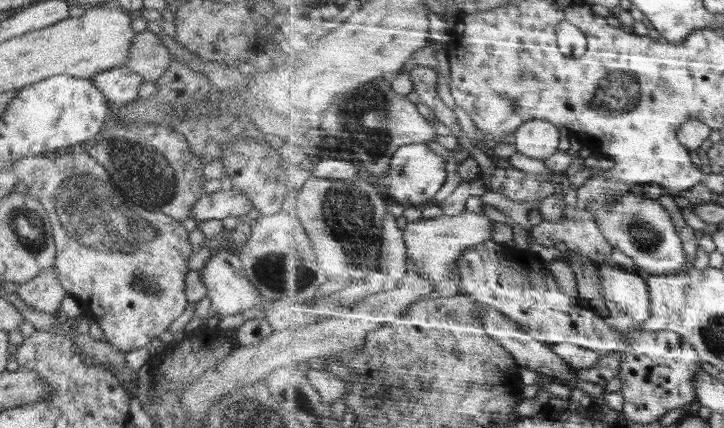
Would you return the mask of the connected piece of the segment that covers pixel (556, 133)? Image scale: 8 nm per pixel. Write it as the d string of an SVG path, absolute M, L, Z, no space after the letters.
M546 119L527 122L515 132L519 152L542 161L560 151L560 138L560 127Z

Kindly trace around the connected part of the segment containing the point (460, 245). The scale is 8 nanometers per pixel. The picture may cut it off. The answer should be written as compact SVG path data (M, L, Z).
M469 211L452 216L444 214L435 219L421 218L418 221L409 222L405 229L405 239L409 248L410 261L414 260L418 264L420 272L436 282L442 282L444 278L452 275L452 270L461 257L467 254L468 250L480 244L492 242L496 232L496 221L491 220L485 213Z

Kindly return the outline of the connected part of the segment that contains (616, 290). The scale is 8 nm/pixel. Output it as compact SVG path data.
M613 263L600 266L603 280L603 298L616 303L621 311L639 324L647 322L652 315L647 274L628 272Z

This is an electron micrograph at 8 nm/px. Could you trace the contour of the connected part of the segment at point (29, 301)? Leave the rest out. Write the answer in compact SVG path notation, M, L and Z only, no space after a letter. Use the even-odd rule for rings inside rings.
M53 267L38 274L32 281L22 284L18 288L17 296L21 302L34 310L56 314L67 295L58 283Z

